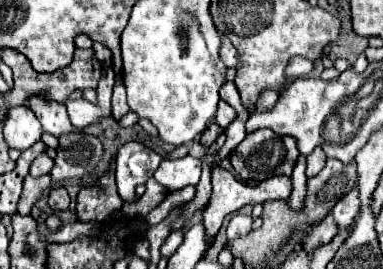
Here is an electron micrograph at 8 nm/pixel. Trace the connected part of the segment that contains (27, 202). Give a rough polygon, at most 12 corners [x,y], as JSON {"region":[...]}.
{"region":[[50,174],[25,176],[17,202],[19,214],[29,214],[39,194],[51,188]]}

